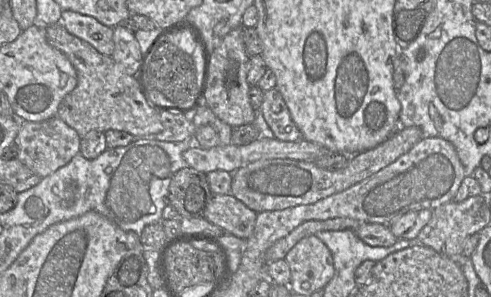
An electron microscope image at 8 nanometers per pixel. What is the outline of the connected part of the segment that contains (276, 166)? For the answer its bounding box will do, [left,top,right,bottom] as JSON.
[231,127,424,213]

